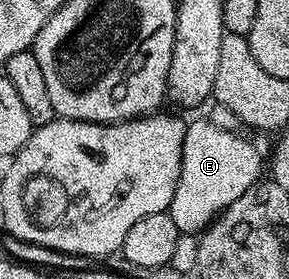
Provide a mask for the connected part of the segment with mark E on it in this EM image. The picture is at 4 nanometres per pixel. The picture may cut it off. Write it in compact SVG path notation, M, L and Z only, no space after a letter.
M190 120L186 125L184 148L181 152L181 170L176 192L168 213L172 216L181 235L196 236L204 232L223 210L240 198L248 188L261 179L264 156L248 140L206 120Z

